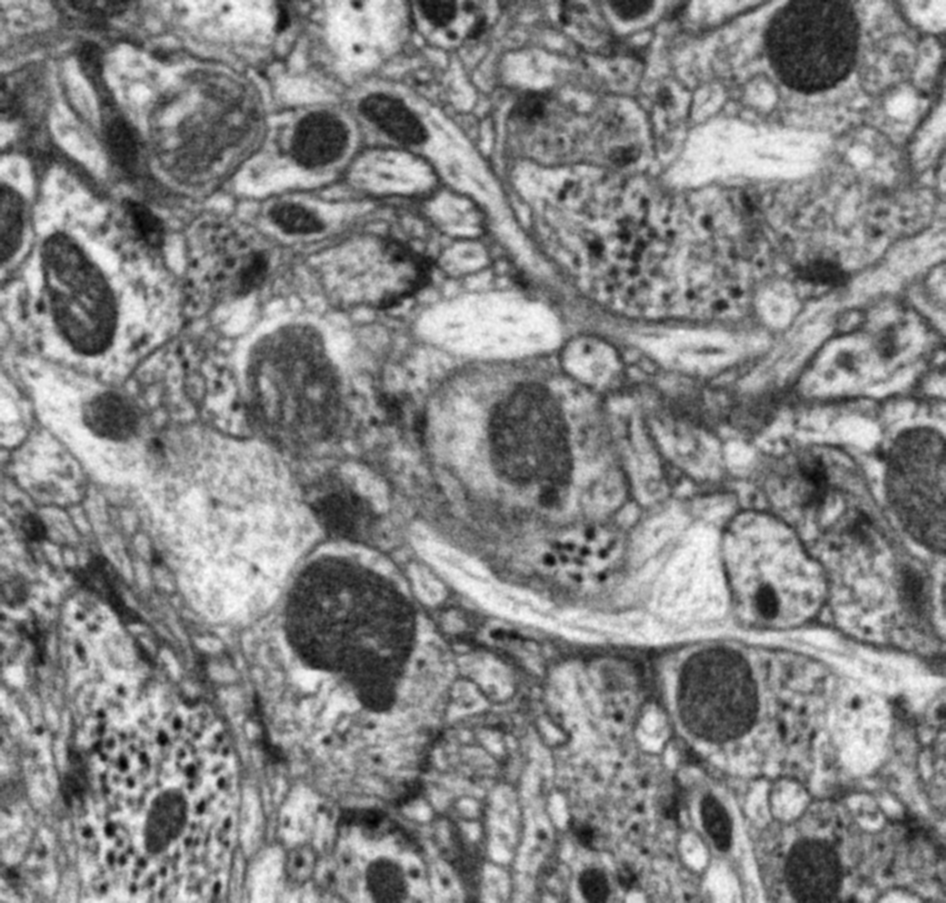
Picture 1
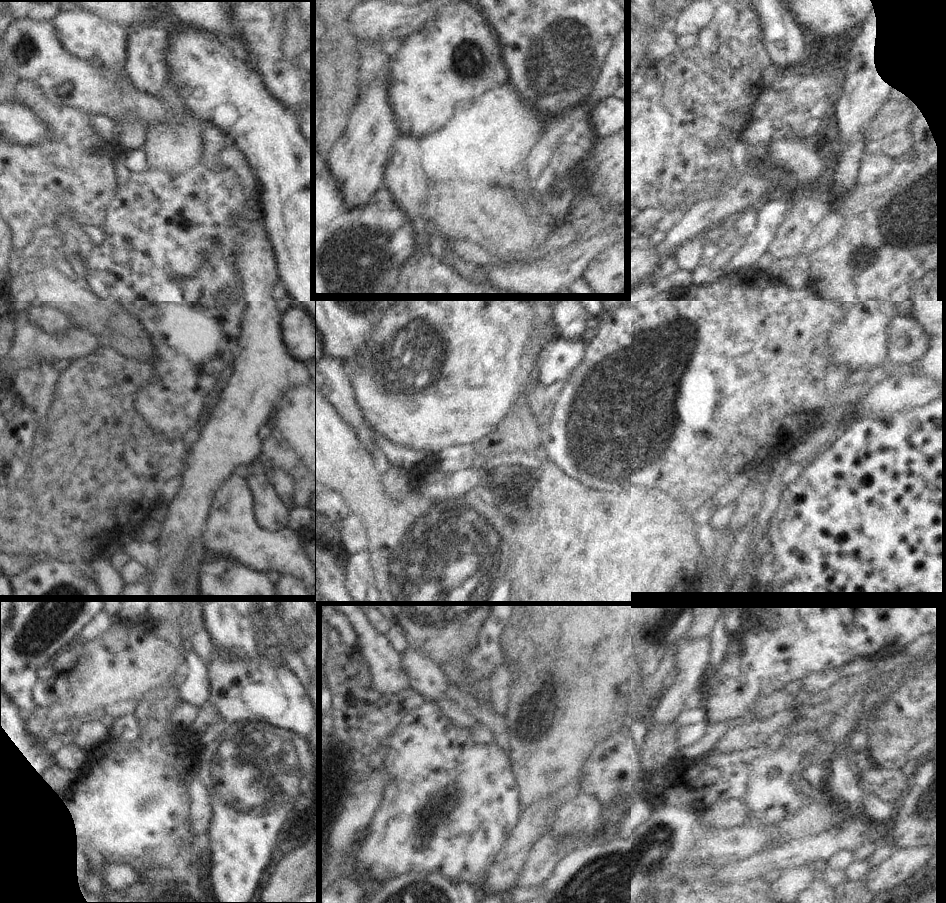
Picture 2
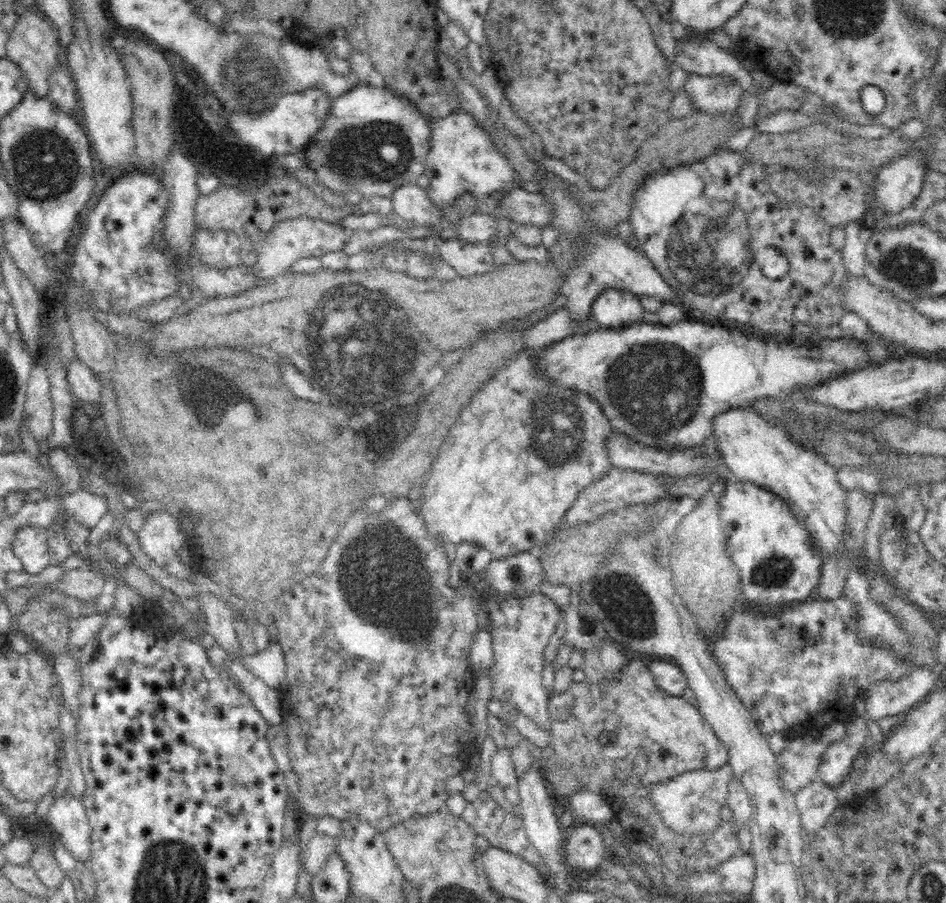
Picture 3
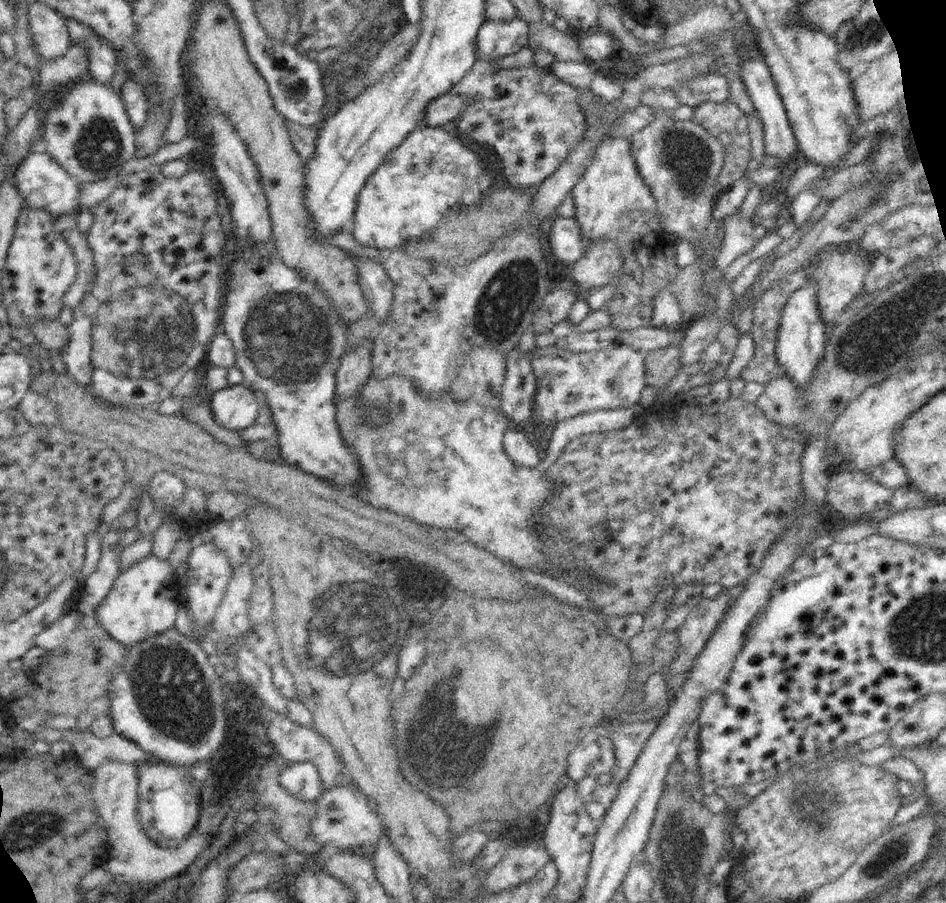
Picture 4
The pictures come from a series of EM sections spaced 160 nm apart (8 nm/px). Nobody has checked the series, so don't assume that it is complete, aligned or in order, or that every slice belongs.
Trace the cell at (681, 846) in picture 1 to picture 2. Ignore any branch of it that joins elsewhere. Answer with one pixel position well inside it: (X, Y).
(694, 18)

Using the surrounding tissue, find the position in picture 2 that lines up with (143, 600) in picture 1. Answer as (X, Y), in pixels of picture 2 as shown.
(692, 633)

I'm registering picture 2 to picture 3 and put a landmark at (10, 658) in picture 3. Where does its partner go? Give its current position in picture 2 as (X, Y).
(868, 736)

